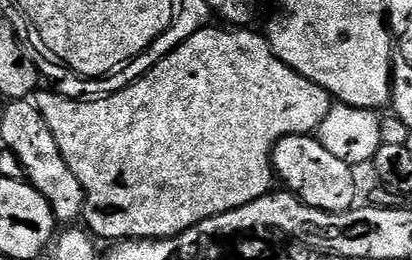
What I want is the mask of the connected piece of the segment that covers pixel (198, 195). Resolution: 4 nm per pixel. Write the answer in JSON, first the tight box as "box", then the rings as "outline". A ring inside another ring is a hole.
{"box":[34,24,334,240],"outline":[[[213,24],[205,25],[204,29],[194,32],[194,36],[187,38],[182,44],[178,44],[166,57],[158,60],[144,73],[141,78],[135,78],[128,86],[123,86],[120,90],[114,91],[112,94],[103,96],[92,96],[87,100],[73,100],[65,96],[65,94],[56,93],[55,89],[45,88],[37,89],[34,95],[34,105],[38,108],[38,112],[42,112],[42,120],[46,120],[46,124],[50,128],[50,132],[54,132],[54,140],[58,140],[58,148],[62,152],[62,156],[66,160],[66,164],[70,168],[70,172],[74,172],[74,176],[78,176],[78,184],[82,184],[84,189],[84,213],[83,221],[90,227],[91,233],[97,239],[112,238],[108,240],[135,240],[137,238],[173,238],[182,232],[186,232],[186,228],[194,228],[194,224],[202,224],[202,220],[218,216],[222,212],[230,212],[242,208],[246,204],[250,204],[254,200],[264,197],[273,189],[274,171],[272,169],[272,149],[281,138],[289,138],[291,134],[303,134],[305,136],[316,132],[327,114],[334,105],[334,99],[331,94],[327,94],[318,84],[314,84],[310,80],[306,80],[306,76],[302,76],[298,72],[294,72],[294,68],[290,68],[283,60],[272,51],[272,46],[268,43],[267,37],[263,33],[255,34],[252,28],[224,28],[228,30],[219,30]]]}

